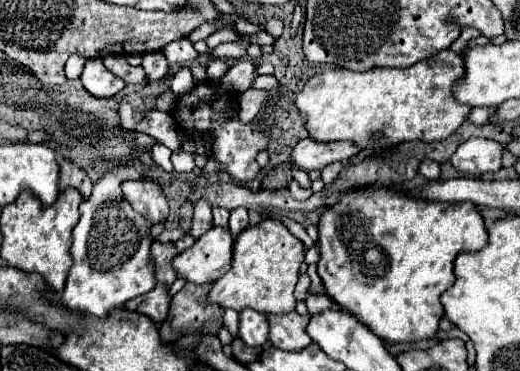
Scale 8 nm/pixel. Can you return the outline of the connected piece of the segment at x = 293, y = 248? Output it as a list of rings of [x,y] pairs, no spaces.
[[[266,218],[264,222],[246,228],[234,240],[230,270],[212,284],[212,290],[208,294],[208,302],[216,304],[220,308],[232,308],[236,312],[242,312],[244,308],[252,308],[252,310],[262,312],[262,314],[286,314],[286,312],[292,312],[294,306],[296,306],[294,286],[298,282],[298,272],[300,272],[302,262],[304,262],[304,244],[296,236],[292,236],[290,230],[280,220]]]

